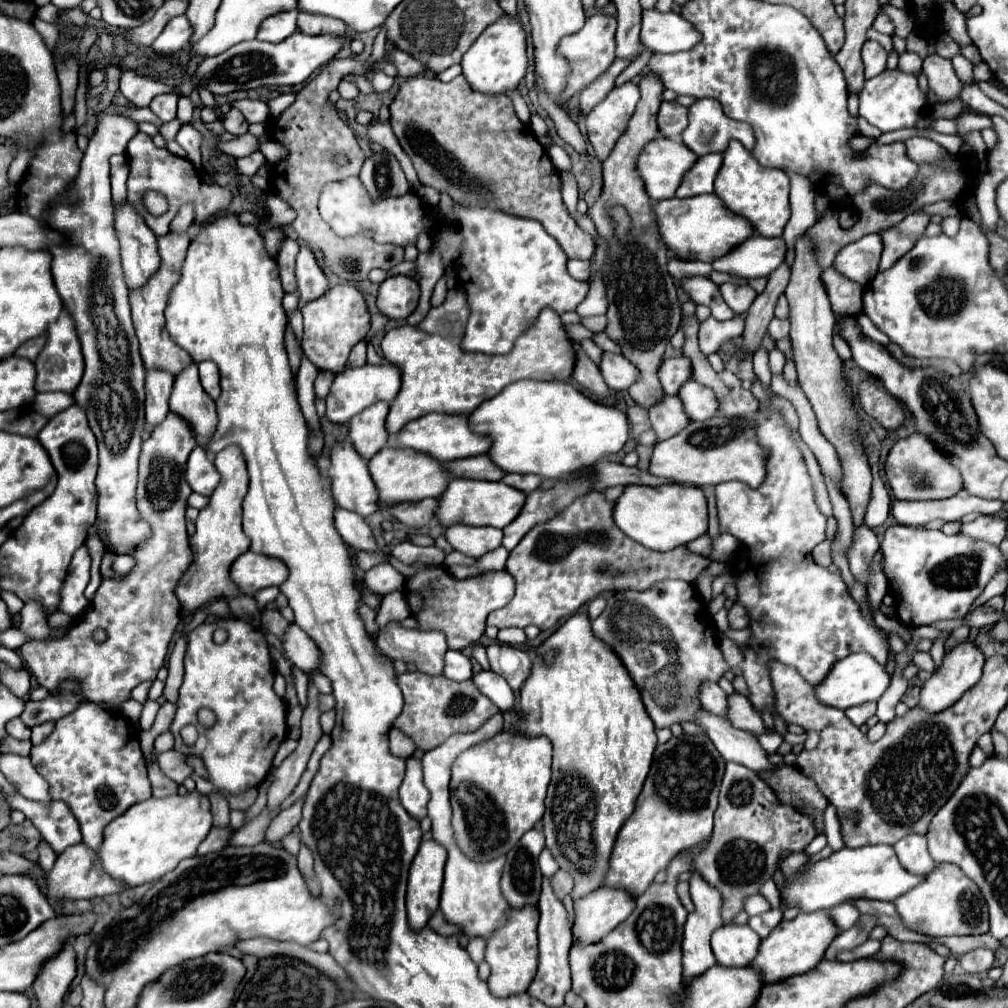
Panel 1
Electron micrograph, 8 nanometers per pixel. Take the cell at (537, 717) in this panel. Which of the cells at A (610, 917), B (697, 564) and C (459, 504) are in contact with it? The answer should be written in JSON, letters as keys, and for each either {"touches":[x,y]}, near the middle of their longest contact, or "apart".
{"A":{"touches":[588,894]},"B":{"touches":[568,618]},"C":"apart"}

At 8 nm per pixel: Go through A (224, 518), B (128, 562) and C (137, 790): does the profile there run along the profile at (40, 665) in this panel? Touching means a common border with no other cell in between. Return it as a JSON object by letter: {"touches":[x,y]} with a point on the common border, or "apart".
{"A":{"touches":[183,573]},"B":{"touches":[132,566]},"C":{"touches":[91,700]}}

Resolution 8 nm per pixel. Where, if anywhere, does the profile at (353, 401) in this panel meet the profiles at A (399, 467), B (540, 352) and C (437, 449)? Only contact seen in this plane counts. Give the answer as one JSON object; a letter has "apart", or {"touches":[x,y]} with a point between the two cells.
{"A":"apart","B":{"touches":[400,376]},"C":"apart"}

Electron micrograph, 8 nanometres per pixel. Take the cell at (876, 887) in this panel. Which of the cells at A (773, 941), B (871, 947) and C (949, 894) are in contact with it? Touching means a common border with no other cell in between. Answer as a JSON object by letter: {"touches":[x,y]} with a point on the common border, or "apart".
{"A":{"touches":[814,911]},"B":"apart","C":{"touches":[910,888]}}

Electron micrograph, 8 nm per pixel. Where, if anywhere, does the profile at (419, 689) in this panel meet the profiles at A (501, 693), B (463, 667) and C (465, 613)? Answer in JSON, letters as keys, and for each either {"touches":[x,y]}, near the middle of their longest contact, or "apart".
{"A":{"touches":[483,695]},"B":{"touches":[454,681]},"C":"apart"}

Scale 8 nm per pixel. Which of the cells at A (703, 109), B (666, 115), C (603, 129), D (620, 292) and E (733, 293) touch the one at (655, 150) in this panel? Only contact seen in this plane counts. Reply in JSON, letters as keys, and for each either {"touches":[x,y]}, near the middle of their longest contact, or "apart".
{"A":{"touches":[689,148]},"B":{"touches":[669,138]},"C":"apart","D":{"touches":[641,174]},"E":"apart"}

